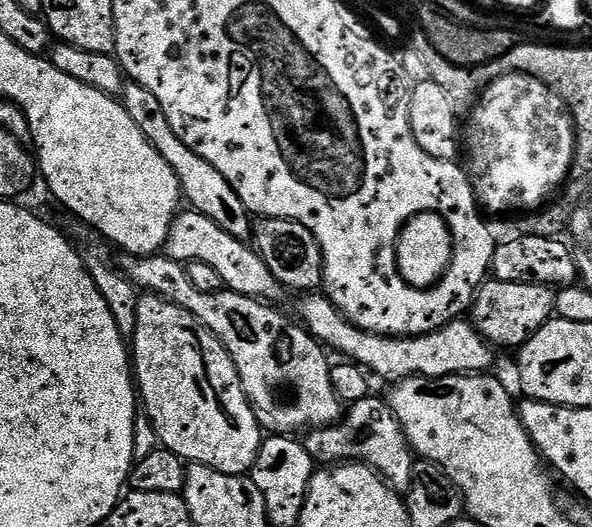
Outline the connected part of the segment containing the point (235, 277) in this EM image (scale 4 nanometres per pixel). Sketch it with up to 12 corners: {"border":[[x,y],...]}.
{"border":[[181,212],[168,257],[211,264],[236,294],[260,299],[277,277],[248,241]]}

